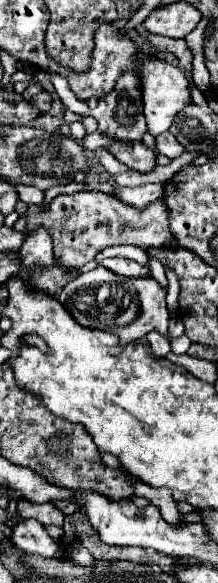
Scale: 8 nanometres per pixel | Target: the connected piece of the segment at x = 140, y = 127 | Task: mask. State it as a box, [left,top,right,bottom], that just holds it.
[91,74,147,142]

